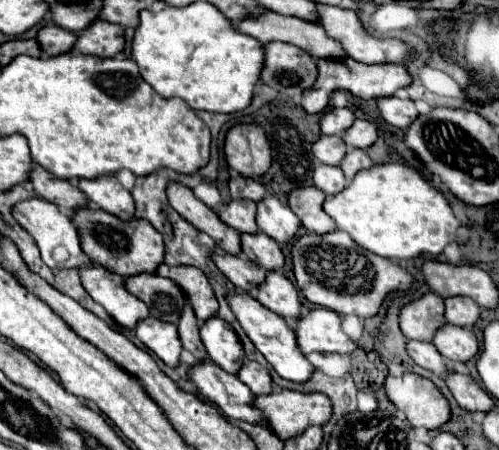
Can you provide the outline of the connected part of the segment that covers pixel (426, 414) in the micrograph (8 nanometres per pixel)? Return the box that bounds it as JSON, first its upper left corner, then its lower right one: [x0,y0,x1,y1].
[383,372,449,430]

